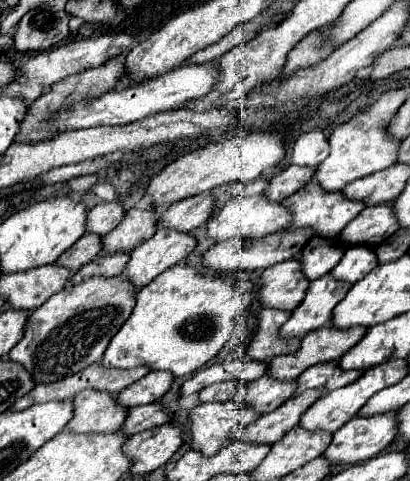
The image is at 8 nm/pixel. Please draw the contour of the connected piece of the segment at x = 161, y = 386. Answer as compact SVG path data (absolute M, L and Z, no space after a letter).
M149 372L141 380L127 386L123 392L119 392L115 400L123 408L151 404L151 402L159 400L169 390L171 382L173 382L171 372Z

